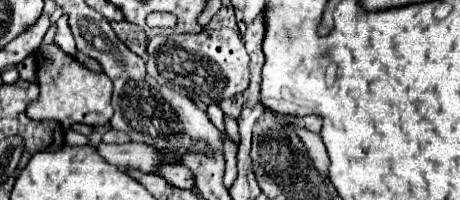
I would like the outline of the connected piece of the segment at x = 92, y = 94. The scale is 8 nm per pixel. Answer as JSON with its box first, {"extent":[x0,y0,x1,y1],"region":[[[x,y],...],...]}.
{"extent":[26,42,112,128],"region":[[[56,42],[40,44],[38,52],[34,52],[34,58],[38,64],[36,82],[40,86],[40,96],[26,108],[26,114],[31,120],[56,120],[64,128],[72,126],[74,122],[90,126],[104,126],[110,122],[112,80],[104,72],[88,70],[74,56],[62,52],[62,48]]]}

